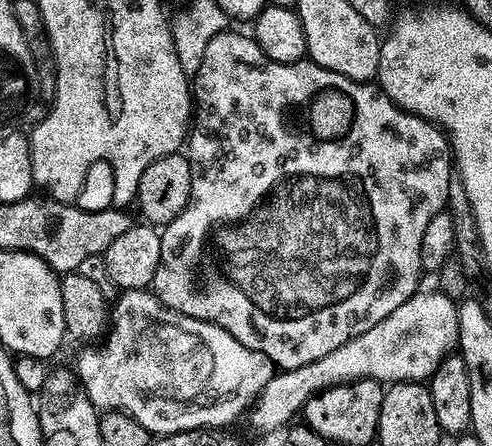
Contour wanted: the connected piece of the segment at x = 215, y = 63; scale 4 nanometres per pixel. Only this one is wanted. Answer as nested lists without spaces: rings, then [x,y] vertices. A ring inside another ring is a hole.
[[[226,29],[221,31],[209,41],[206,46],[205,57],[202,58],[201,69],[197,70],[197,73],[193,77],[193,122],[190,124],[189,134],[185,140],[185,154],[191,166],[191,200],[185,205],[182,213],[174,221],[166,224],[161,231],[161,259],[165,259],[165,257],[171,257],[173,259],[173,263],[171,263],[173,265],[173,271],[171,271],[171,275],[173,275],[171,277],[171,293],[167,295],[167,291],[163,291],[163,277],[161,277],[161,271],[163,269],[157,269],[153,284],[153,293],[168,307],[169,304],[173,303],[173,289],[179,289],[177,285],[173,285],[175,273],[179,273],[181,277],[189,277],[189,275],[197,277],[201,273],[201,283],[197,281],[197,305],[193,303],[193,291],[191,291],[191,305],[185,307],[185,314],[189,317],[197,317],[206,323],[216,323],[218,327],[226,331],[230,327],[233,327],[234,333],[235,329],[239,329],[239,319],[243,317],[243,313],[255,305],[255,269],[283,269],[285,275],[287,275],[285,277],[287,279],[287,289],[285,289],[285,297],[283,297],[285,299],[283,301],[283,315],[285,315],[285,319],[279,323],[281,325],[279,335],[269,335],[267,339],[263,339],[263,345],[261,347],[265,349],[265,357],[269,357],[269,361],[274,363],[276,368],[288,371],[289,369],[297,369],[301,365],[309,365],[309,361],[317,361],[317,357],[325,357],[325,353],[333,353],[333,349],[345,345],[345,341],[349,341],[353,337],[365,333],[365,329],[373,329],[373,325],[377,325],[377,321],[385,321],[385,317],[389,317],[389,313],[393,313],[393,309],[397,309],[397,305],[405,305],[407,298],[420,290],[421,283],[419,283],[419,275],[421,276],[421,272],[423,271],[423,266],[421,265],[421,237],[425,237],[425,228],[429,226],[429,221],[433,221],[433,217],[437,217],[437,213],[447,207],[447,194],[451,186],[453,186],[453,152],[449,146],[448,136],[436,124],[421,118],[414,111],[403,110],[383,90],[376,86],[374,82],[358,83],[349,77],[341,77],[341,73],[333,73],[329,69],[325,69],[321,65],[310,61],[278,63],[269,57],[265,57],[265,53],[261,53],[261,49],[250,34],[238,35],[233,30]],[[243,257],[249,257],[251,261],[247,261],[247,267],[243,267],[243,261],[241,261],[241,297],[239,297],[239,261],[237,259],[243,259]]]

